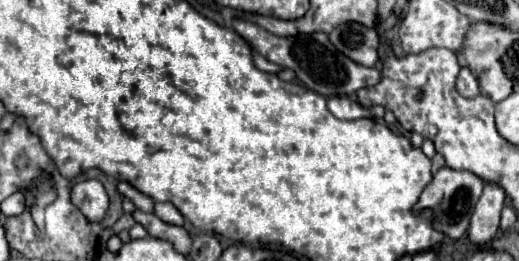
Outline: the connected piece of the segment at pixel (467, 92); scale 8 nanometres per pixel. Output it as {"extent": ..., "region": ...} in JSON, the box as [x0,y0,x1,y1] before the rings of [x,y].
{"extent":[456,68,480,98],"region":[[[462,68],[462,70],[460,70],[460,76],[458,76],[458,82],[456,82],[456,88],[458,88],[458,92],[460,92],[464,98],[474,98],[474,96],[480,94],[478,80],[474,78],[474,74],[472,74],[468,68]]]}

